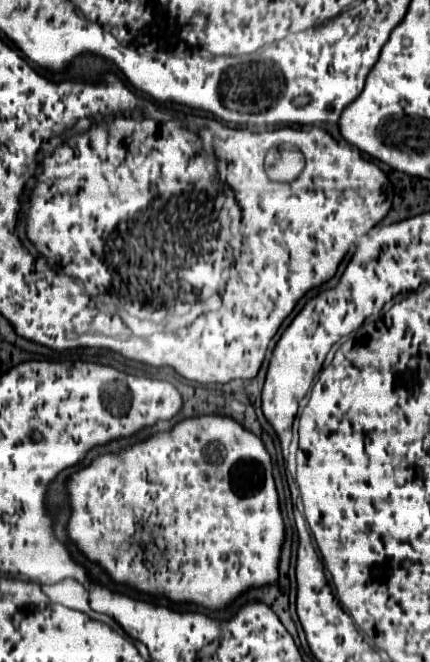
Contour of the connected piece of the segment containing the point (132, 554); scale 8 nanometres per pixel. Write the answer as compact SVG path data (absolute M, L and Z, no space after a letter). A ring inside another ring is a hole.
M206 415L206 417L198 417L198 419L184 419L172 431L152 435L136 449L134 447L124 449L118 455L112 455L112 453L100 455L96 461L92 461L90 467L72 475L72 479L68 483L68 491L70 491L72 509L74 509L72 519L70 519L70 537L78 543L80 551L90 561L100 563L100 566L116 583L128 583L128 585L136 587L139 592L147 593L155 599L168 597L174 605L179 607L190 601L204 609L222 609L222 607L230 605L246 589L278 581L278 559L280 559L280 549L282 549L282 541L284 541L284 523L282 523L282 515L278 509L278 493L276 493L274 479L272 479L270 455L260 437L256 437L254 433L250 433L248 429L244 429L240 423L236 423L230 417ZM138 523L151 534L151 539L145 545L145 549L138 549L138 545L134 541L134 529Z

